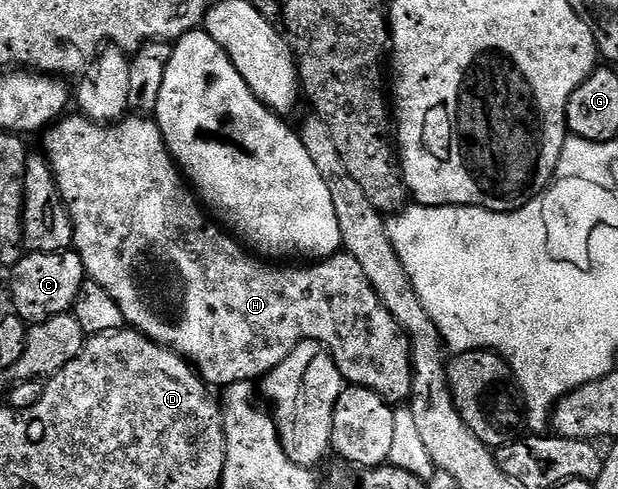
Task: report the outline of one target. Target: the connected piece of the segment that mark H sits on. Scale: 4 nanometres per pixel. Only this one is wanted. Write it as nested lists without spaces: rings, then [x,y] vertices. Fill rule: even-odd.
[[[81,115],[70,116],[63,116],[61,120],[45,130],[46,138],[42,141],[43,147],[46,148],[44,156],[52,167],[62,201],[70,213],[74,228],[73,252],[80,255],[86,268],[87,278],[100,283],[100,287],[104,287],[104,291],[108,291],[108,295],[116,299],[116,307],[124,311],[124,319],[129,328],[185,359],[210,387],[215,387],[214,385],[225,387],[241,381],[257,382],[273,371],[288,356],[293,346],[299,345],[302,341],[318,341],[326,346],[332,359],[338,364],[343,382],[376,391],[391,403],[402,403],[409,398],[410,340],[407,339],[406,332],[392,319],[384,303],[380,303],[372,283],[368,283],[364,271],[360,271],[360,263],[356,263],[349,253],[339,251],[333,257],[327,257],[317,263],[302,263],[306,265],[300,266],[299,269],[285,269],[282,265],[265,265],[262,262],[265,260],[251,255],[241,244],[238,246],[228,234],[221,233],[214,225],[206,225],[206,217],[202,214],[203,206],[199,198],[188,188],[183,174],[176,168],[170,153],[167,152],[157,121],[146,115],[127,115],[117,123],[99,123],[89,121]]]

